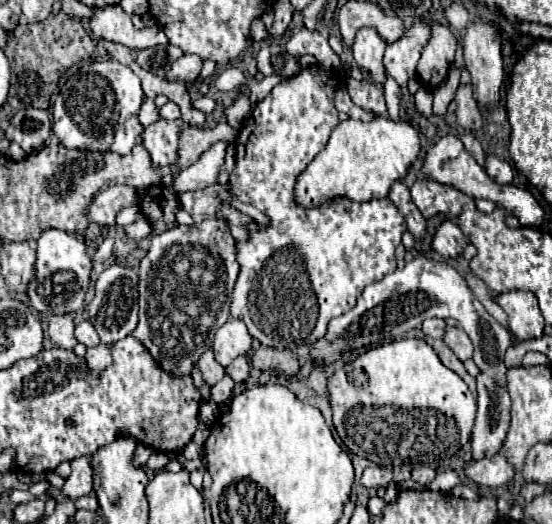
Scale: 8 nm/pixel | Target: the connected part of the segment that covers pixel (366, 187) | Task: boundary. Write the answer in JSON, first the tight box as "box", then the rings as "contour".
{"box":[296,118,422,206],"contour":[[[374,118],[372,122],[360,122],[360,120],[346,120],[340,122],[334,130],[332,136],[326,144],[326,148],[308,164],[308,168],[298,176],[296,182],[296,202],[302,206],[318,206],[334,196],[346,196],[350,200],[356,202],[364,202],[364,200],[382,200],[388,196],[390,186],[398,180],[404,180],[410,166],[418,160],[422,152],[422,142],[418,136],[418,130],[404,120],[390,120],[390,118]]]}

